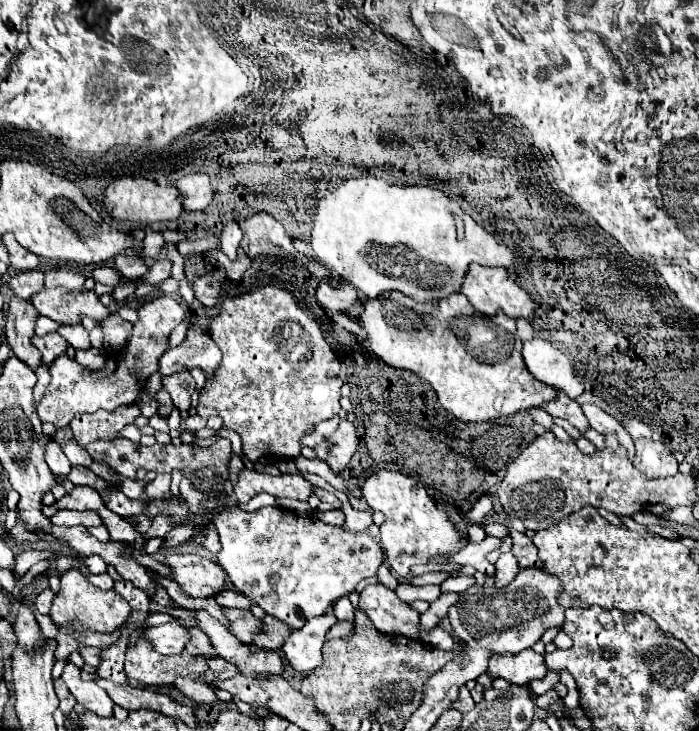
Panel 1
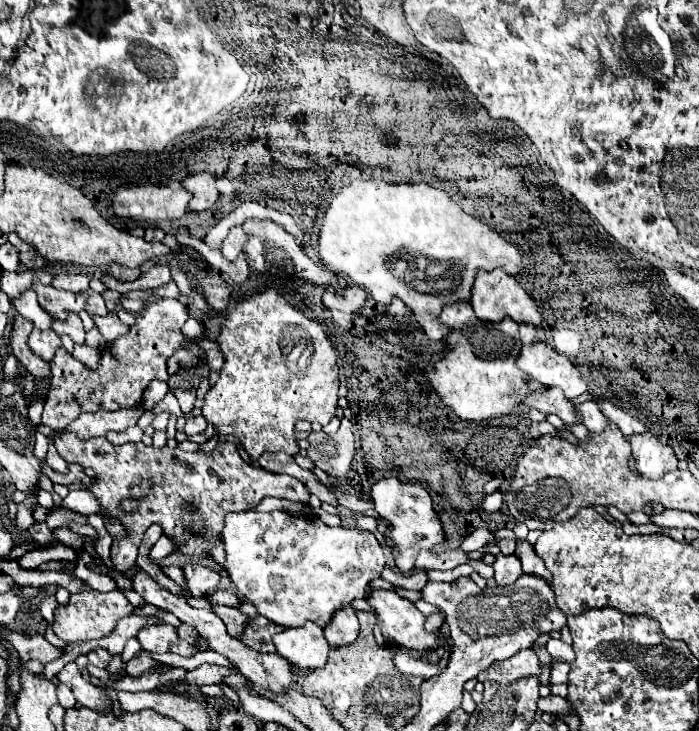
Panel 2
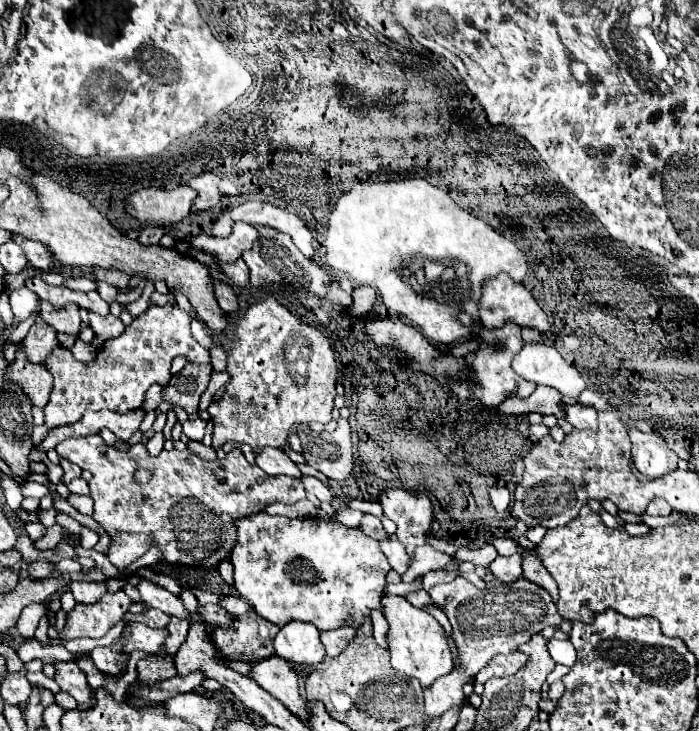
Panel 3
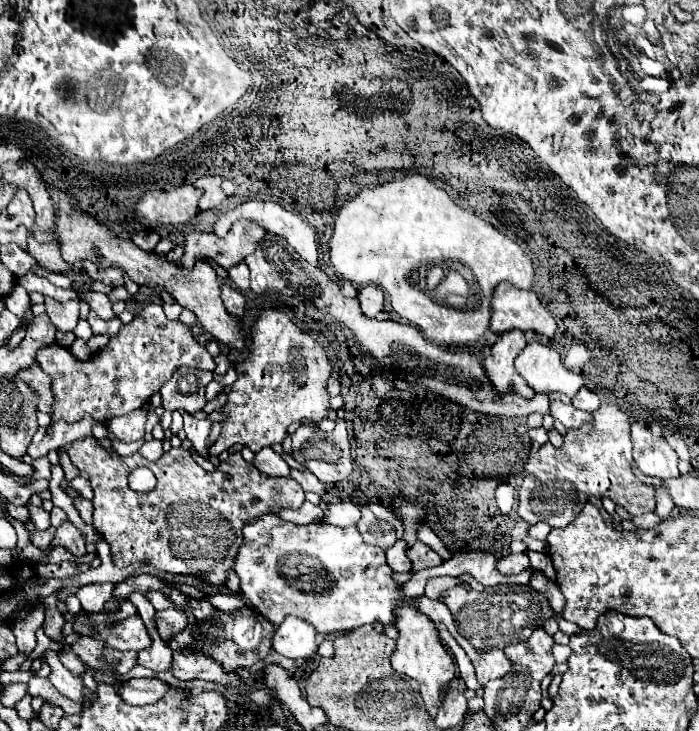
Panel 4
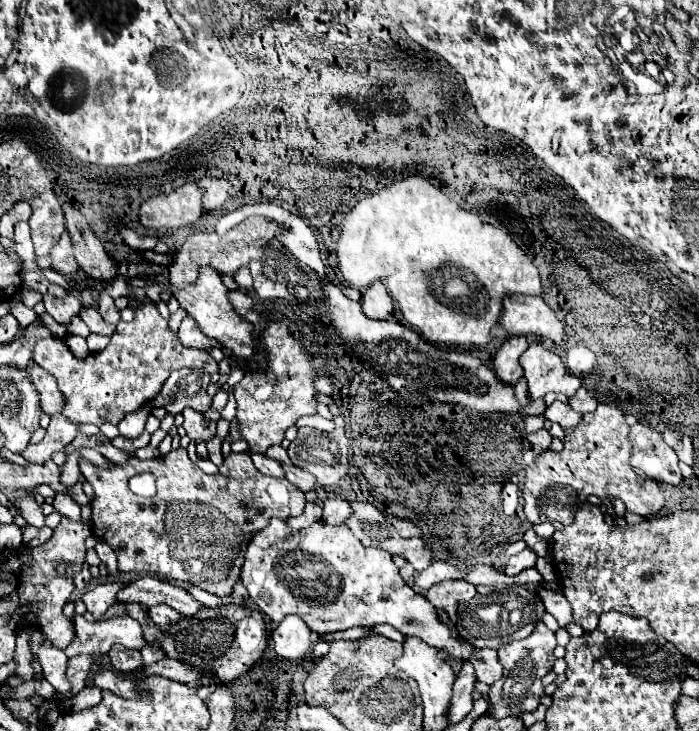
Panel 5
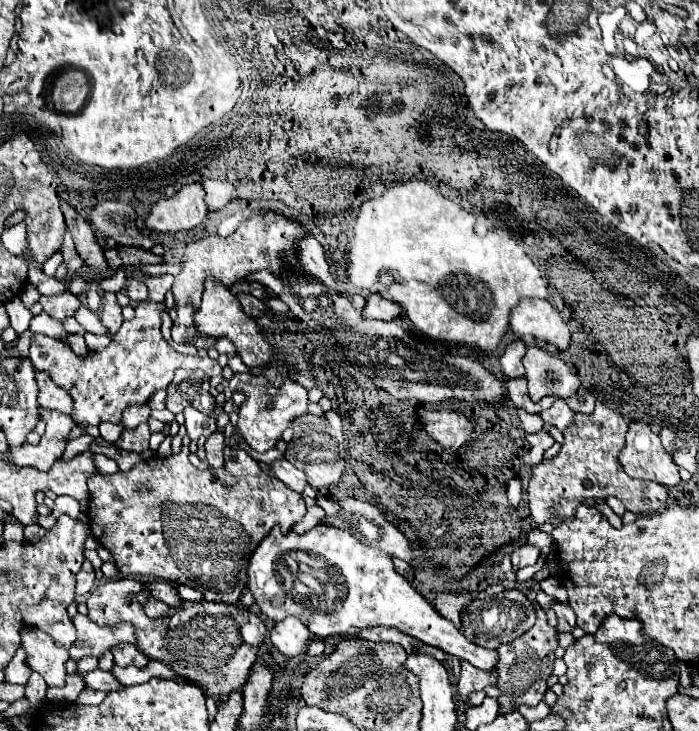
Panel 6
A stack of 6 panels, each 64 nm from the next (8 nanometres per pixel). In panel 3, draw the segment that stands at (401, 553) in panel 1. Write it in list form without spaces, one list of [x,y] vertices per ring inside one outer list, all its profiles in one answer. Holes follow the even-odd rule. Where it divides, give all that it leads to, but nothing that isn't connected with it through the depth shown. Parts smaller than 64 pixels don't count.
[[[388,488],[380,496],[384,516],[388,516],[396,526],[396,536],[406,544],[410,556],[414,548],[426,544],[426,532],[432,528],[432,504],[422,492],[408,492],[402,488]]]

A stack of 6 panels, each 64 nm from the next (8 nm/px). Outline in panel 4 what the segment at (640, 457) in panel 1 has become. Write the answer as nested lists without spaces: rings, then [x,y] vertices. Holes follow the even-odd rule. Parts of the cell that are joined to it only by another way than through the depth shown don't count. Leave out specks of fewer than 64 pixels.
[[[632,424],[634,464],[646,474],[662,480],[678,478],[678,456],[662,436],[654,436],[646,426]]]

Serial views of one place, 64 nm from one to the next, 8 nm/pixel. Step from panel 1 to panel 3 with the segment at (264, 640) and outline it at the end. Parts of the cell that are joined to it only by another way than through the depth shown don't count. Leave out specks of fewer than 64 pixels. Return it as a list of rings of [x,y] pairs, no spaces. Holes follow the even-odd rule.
[[[244,614],[232,616],[232,624],[228,628],[216,626],[212,632],[208,632],[208,638],[224,660],[258,662],[274,654],[272,640],[278,630],[280,628],[268,620],[264,620],[264,626],[260,626],[258,616]]]

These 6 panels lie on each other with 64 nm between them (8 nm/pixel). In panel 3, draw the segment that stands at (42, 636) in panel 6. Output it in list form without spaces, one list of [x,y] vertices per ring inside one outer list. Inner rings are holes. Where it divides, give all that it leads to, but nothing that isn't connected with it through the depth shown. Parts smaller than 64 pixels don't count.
[[[54,662],[54,666],[56,666],[54,682],[60,686],[60,690],[70,694],[78,704],[90,702],[90,688],[78,664],[76,662]]]

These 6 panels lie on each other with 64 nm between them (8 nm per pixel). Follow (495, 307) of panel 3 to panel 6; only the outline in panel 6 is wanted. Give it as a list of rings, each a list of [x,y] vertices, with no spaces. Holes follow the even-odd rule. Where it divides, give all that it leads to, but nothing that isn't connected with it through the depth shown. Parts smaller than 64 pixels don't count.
[[[528,298],[522,300],[510,316],[512,332],[518,338],[536,338],[554,344],[560,350],[568,350],[570,346],[570,328],[560,318],[558,310],[548,300]]]

